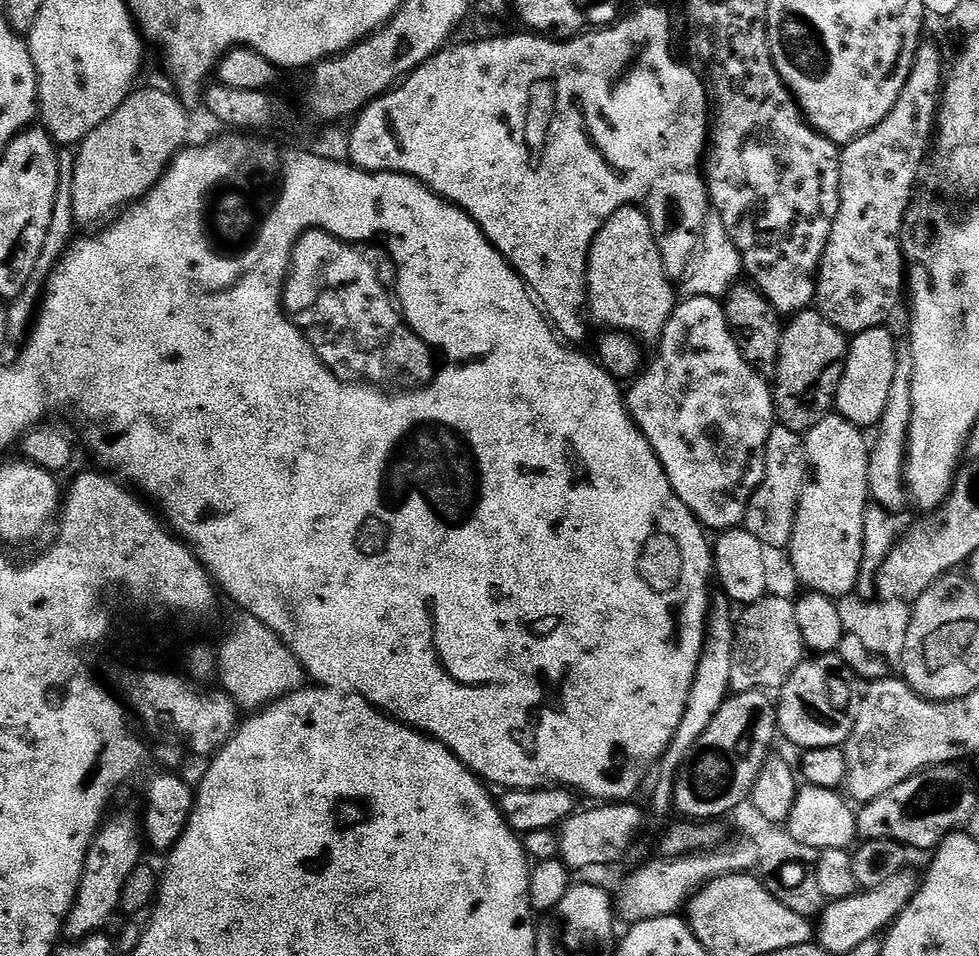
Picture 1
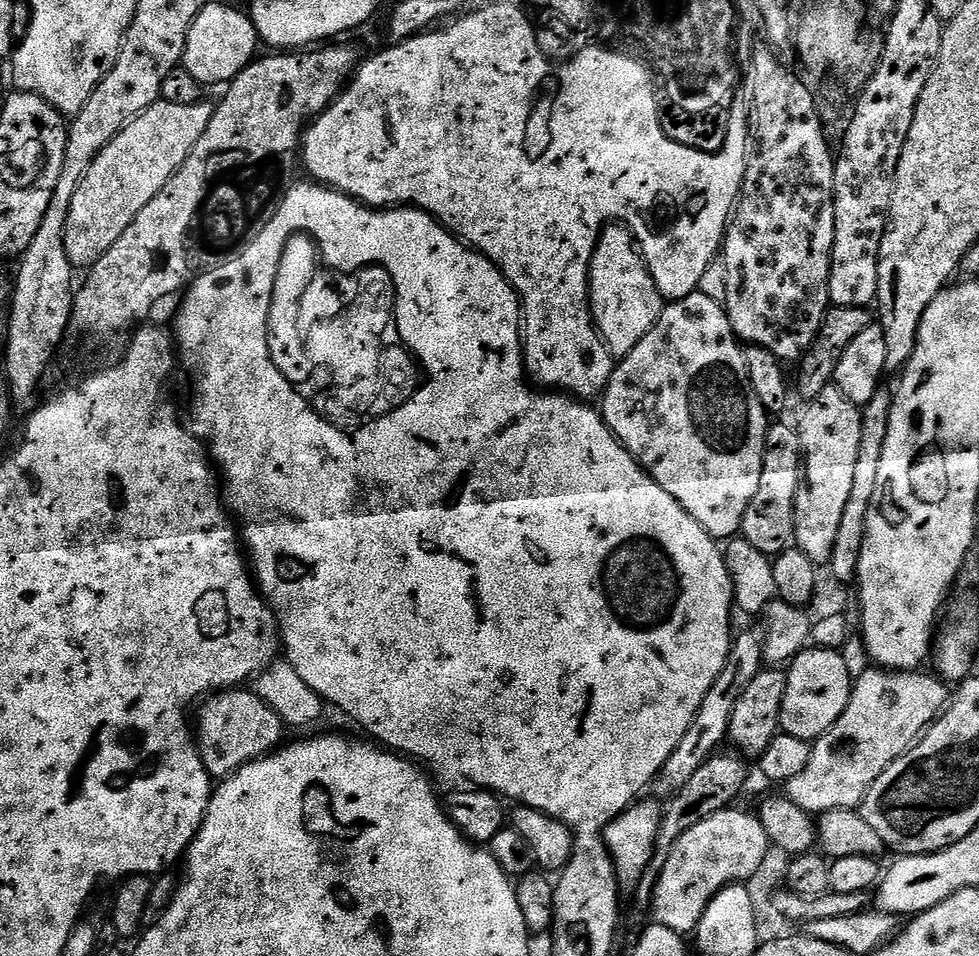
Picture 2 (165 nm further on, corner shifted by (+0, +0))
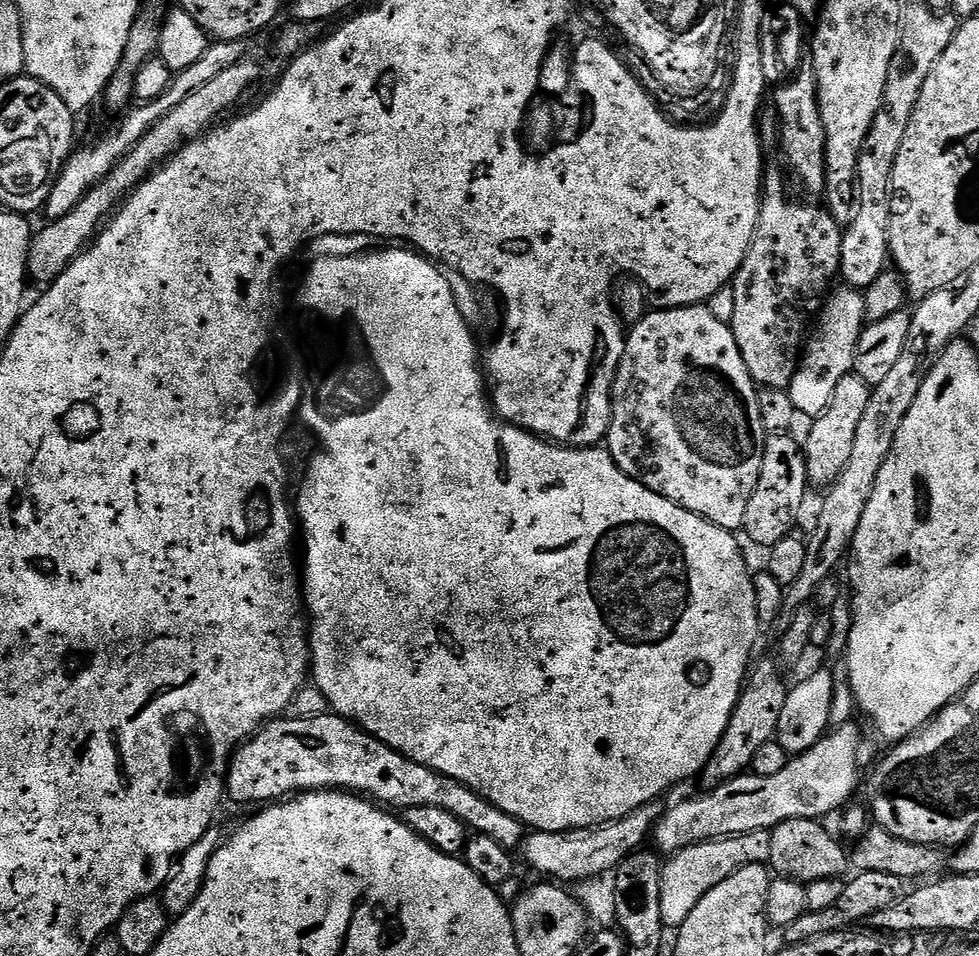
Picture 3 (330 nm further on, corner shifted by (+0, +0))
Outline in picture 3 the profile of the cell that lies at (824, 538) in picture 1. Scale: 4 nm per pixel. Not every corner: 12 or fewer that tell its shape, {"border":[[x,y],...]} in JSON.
{"border":[[841,375],[811,421],[808,479],[831,486],[854,447],[872,388]]}

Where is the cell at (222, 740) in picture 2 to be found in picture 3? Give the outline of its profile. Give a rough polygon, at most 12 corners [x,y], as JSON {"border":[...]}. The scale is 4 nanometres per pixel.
{"border":[[335,714],[270,720],[228,761],[264,806],[347,790],[438,806],[519,849],[521,820]]}

